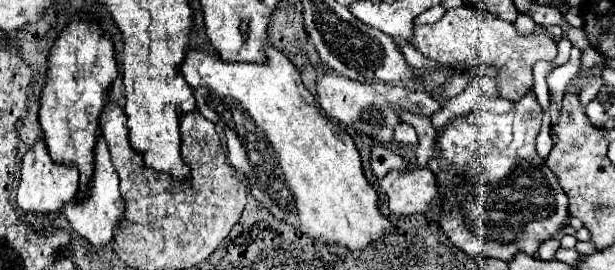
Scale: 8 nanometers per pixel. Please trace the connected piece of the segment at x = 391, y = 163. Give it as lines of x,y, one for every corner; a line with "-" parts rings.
374,144
372,154
370,154
370,168
376,176
384,176
388,170
404,170
406,168
406,160
398,154
394,154
388,146
382,144

